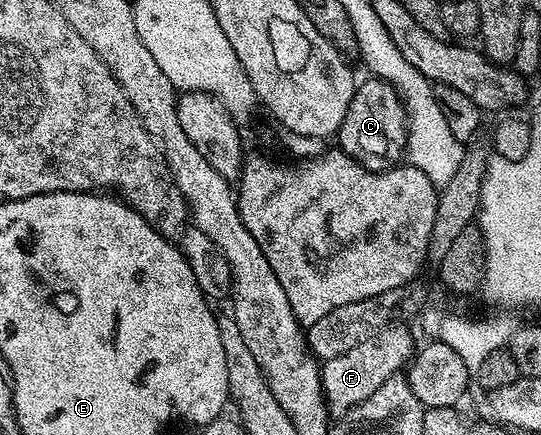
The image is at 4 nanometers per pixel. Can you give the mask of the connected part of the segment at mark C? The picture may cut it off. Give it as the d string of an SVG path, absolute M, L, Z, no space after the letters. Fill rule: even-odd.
M365 77L356 84L347 117L343 117L335 142L363 169L388 171L402 158L405 143L409 140L409 124L405 117L405 105L390 83L376 77Z

